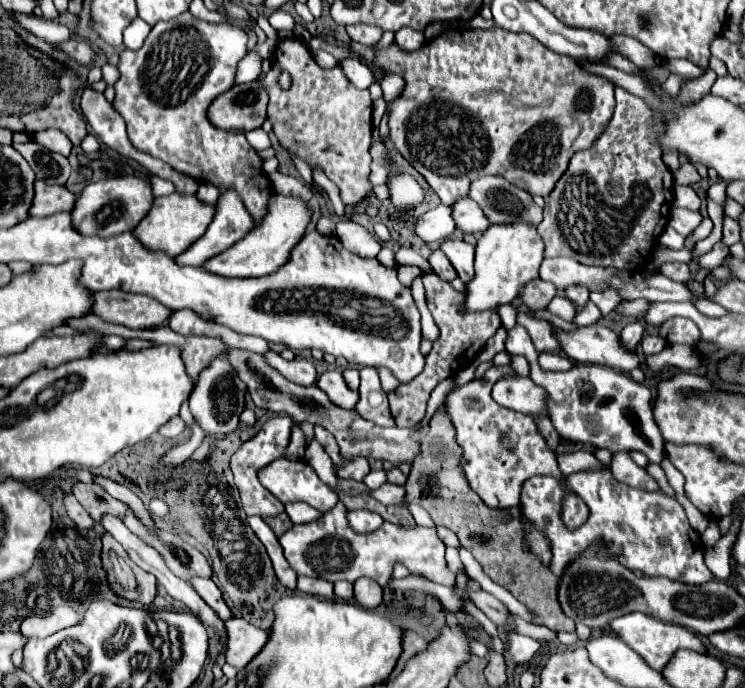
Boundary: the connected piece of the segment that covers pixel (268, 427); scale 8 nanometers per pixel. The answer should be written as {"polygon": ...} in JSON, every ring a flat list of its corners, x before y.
{"polygon":[[287,415,268,419,262,429,240,445,240,449,232,455,232,473,236,477,236,487,240,491,240,499,246,515,260,515,260,517,272,517,284,511,284,505,271,494,262,483,258,481,258,471,266,467,275,459,281,458,289,443,293,420]]}

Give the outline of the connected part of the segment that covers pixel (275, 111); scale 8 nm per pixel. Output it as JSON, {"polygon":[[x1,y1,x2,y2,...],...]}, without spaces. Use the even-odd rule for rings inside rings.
{"polygon":[[298,37,280,41,276,47,276,63,266,77,260,77,260,83,270,93,268,121,286,151,298,153,310,167,322,167,340,187,346,205,358,203,364,197,374,197,368,181,372,163,368,141,372,133,372,99,368,89,354,87,342,73,340,65,334,69,320,69,306,43],[282,69,286,69,294,79,288,91,278,87,278,75]]}

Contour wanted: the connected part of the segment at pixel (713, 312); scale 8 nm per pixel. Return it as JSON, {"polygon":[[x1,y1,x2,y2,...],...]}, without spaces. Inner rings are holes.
{"polygon":[[708,299,698,300,695,306,700,312,710,317,721,317,728,313,722,306]]}

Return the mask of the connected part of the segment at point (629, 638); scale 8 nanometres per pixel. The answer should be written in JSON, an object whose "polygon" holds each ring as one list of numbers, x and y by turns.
{"polygon":[[630,613,630,615,618,617,616,621,612,621,612,629,618,637,624,639,624,643,628,643,656,671,662,671,670,663,674,653,680,649,692,649,696,653,708,653,708,649,702,645,698,635,694,635,692,631,688,631,680,625,664,623,664,621,658,621,652,617,644,617,640,613]]}

